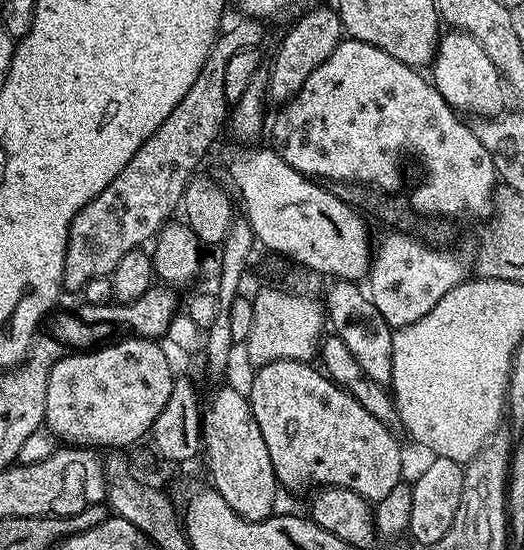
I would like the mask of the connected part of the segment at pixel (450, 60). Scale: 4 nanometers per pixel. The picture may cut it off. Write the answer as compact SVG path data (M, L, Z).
M451 30L439 38L434 62L430 67L432 85L447 104L459 112L472 113L476 117L492 117L503 112L504 81L492 64L488 53L481 49L480 43L466 32Z

